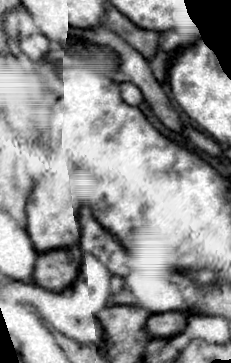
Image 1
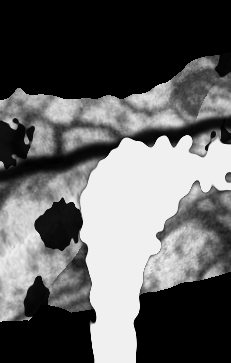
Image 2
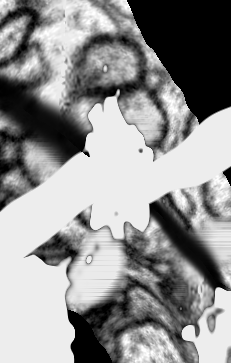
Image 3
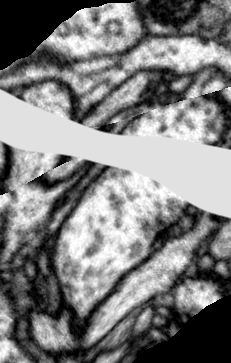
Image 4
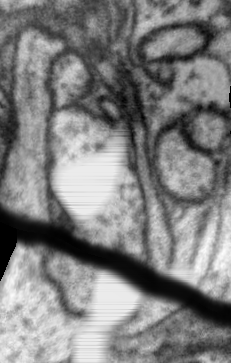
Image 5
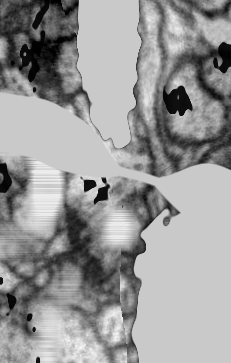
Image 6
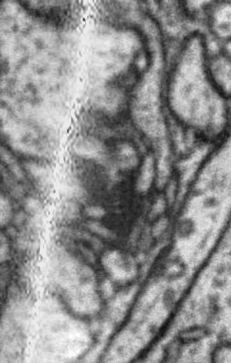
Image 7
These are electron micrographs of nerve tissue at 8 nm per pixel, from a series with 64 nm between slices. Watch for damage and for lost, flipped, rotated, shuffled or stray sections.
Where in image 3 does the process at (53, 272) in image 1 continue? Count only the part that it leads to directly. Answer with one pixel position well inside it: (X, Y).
(113, 64)

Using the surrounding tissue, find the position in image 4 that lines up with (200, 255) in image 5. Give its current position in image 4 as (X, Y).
(104, 65)

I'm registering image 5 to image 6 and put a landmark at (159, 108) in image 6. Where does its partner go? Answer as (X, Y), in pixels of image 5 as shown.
(151, 149)

